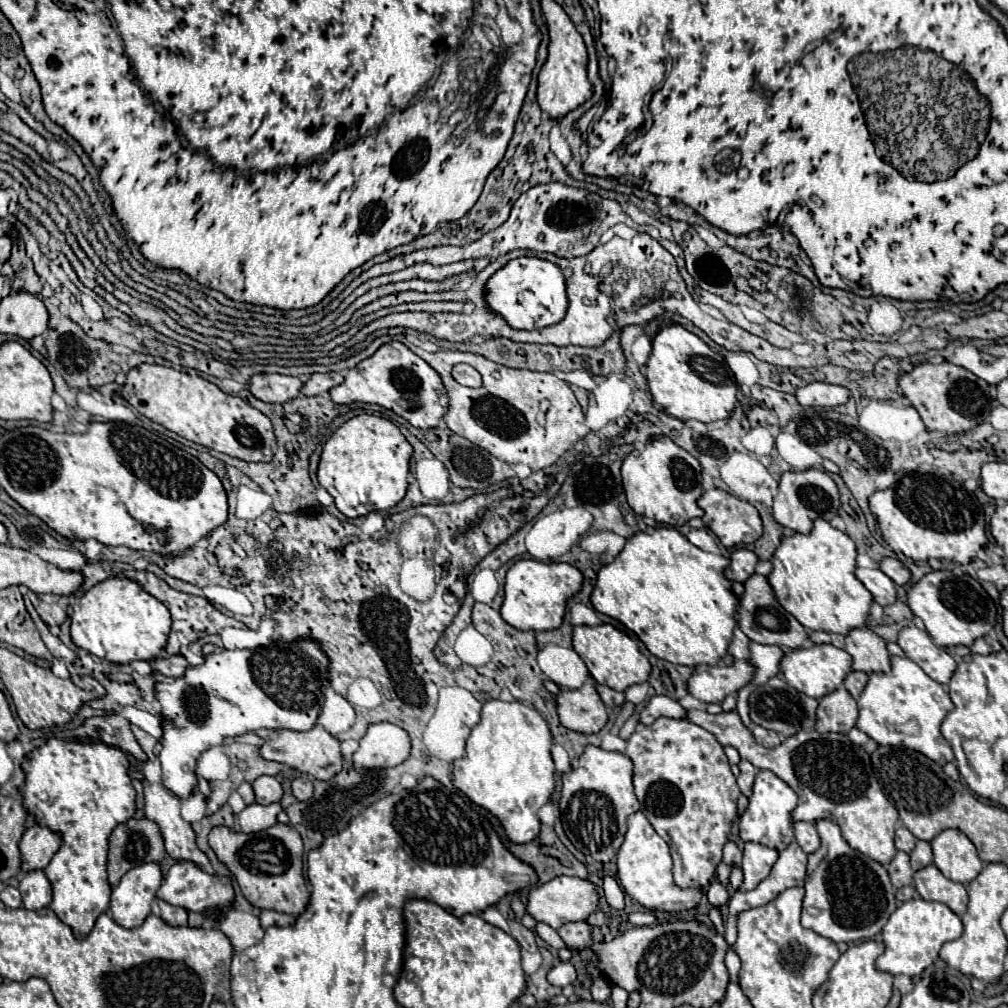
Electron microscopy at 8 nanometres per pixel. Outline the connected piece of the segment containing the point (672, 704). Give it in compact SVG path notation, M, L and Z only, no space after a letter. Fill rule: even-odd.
M653 696L645 710L641 712L641 724L653 724L657 718L687 718L687 710L669 696Z

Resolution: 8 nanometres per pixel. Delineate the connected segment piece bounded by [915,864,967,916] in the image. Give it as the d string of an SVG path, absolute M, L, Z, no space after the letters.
M935 864L915 872L915 888L923 900L935 900L947 904L957 916L967 908L967 890L963 884L945 878Z

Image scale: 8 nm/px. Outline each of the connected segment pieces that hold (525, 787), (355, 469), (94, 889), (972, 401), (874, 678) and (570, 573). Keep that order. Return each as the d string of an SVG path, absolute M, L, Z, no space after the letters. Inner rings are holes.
M485 700L481 720L467 738L465 756L453 762L453 784L471 802L495 814L513 842L531 842L539 834L537 810L551 800L555 790L551 746L549 726L533 706L517 700Z
M359 414L341 424L325 442L317 480L347 518L365 516L373 510L389 510L405 496L411 454L411 444L393 422L373 414Z
M51 738L41 748L33 750L21 764L25 782L19 786L19 796L23 800L23 808L29 816L35 818L39 826L47 820L47 828L61 836L61 846L45 868L45 876L53 888L53 900L49 908L57 914L57 918L67 924L75 938L85 938L95 920L107 912L111 886L107 882L107 852L109 852L109 836L127 818L135 814L135 788L129 776L129 758L121 748L103 744L99 740L59 740Z
M951 362L917 364L917 366L913 366L911 372L901 374L899 388L901 388L903 396L913 404L913 408L919 412L925 428L943 432L945 436L963 434L963 432L979 426L981 420L991 412L989 396L985 394L987 384L981 378L977 378L975 374L971 374L969 370L955 366Z
M891 656L891 670L869 674L869 682L857 700L857 728L881 746L903 746L925 754L933 762L947 764L953 760L951 746L941 736L941 724L953 710L953 702L943 686L931 680L915 662Z
M519 560L507 570L505 578L505 600L501 606L501 616L507 624L517 630L553 630L563 622L567 600L579 592L583 584L581 572L565 562L539 562L539 560Z

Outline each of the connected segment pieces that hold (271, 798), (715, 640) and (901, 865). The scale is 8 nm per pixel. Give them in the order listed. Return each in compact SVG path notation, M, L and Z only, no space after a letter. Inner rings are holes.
M259 776L251 786L255 792L257 804L273 804L273 802L279 802L283 796L281 784L273 776Z
M675 528L639 532L627 540L611 564L597 572L591 604L635 632L653 656L683 666L713 666L727 654L737 626L737 598L723 576L727 562L725 556L699 550Z
M899 850L895 854L895 858L889 862L887 872L889 872L891 882L893 882L895 888L909 886L913 882L913 870L911 870L911 864L909 864L909 854L903 852L903 850Z

